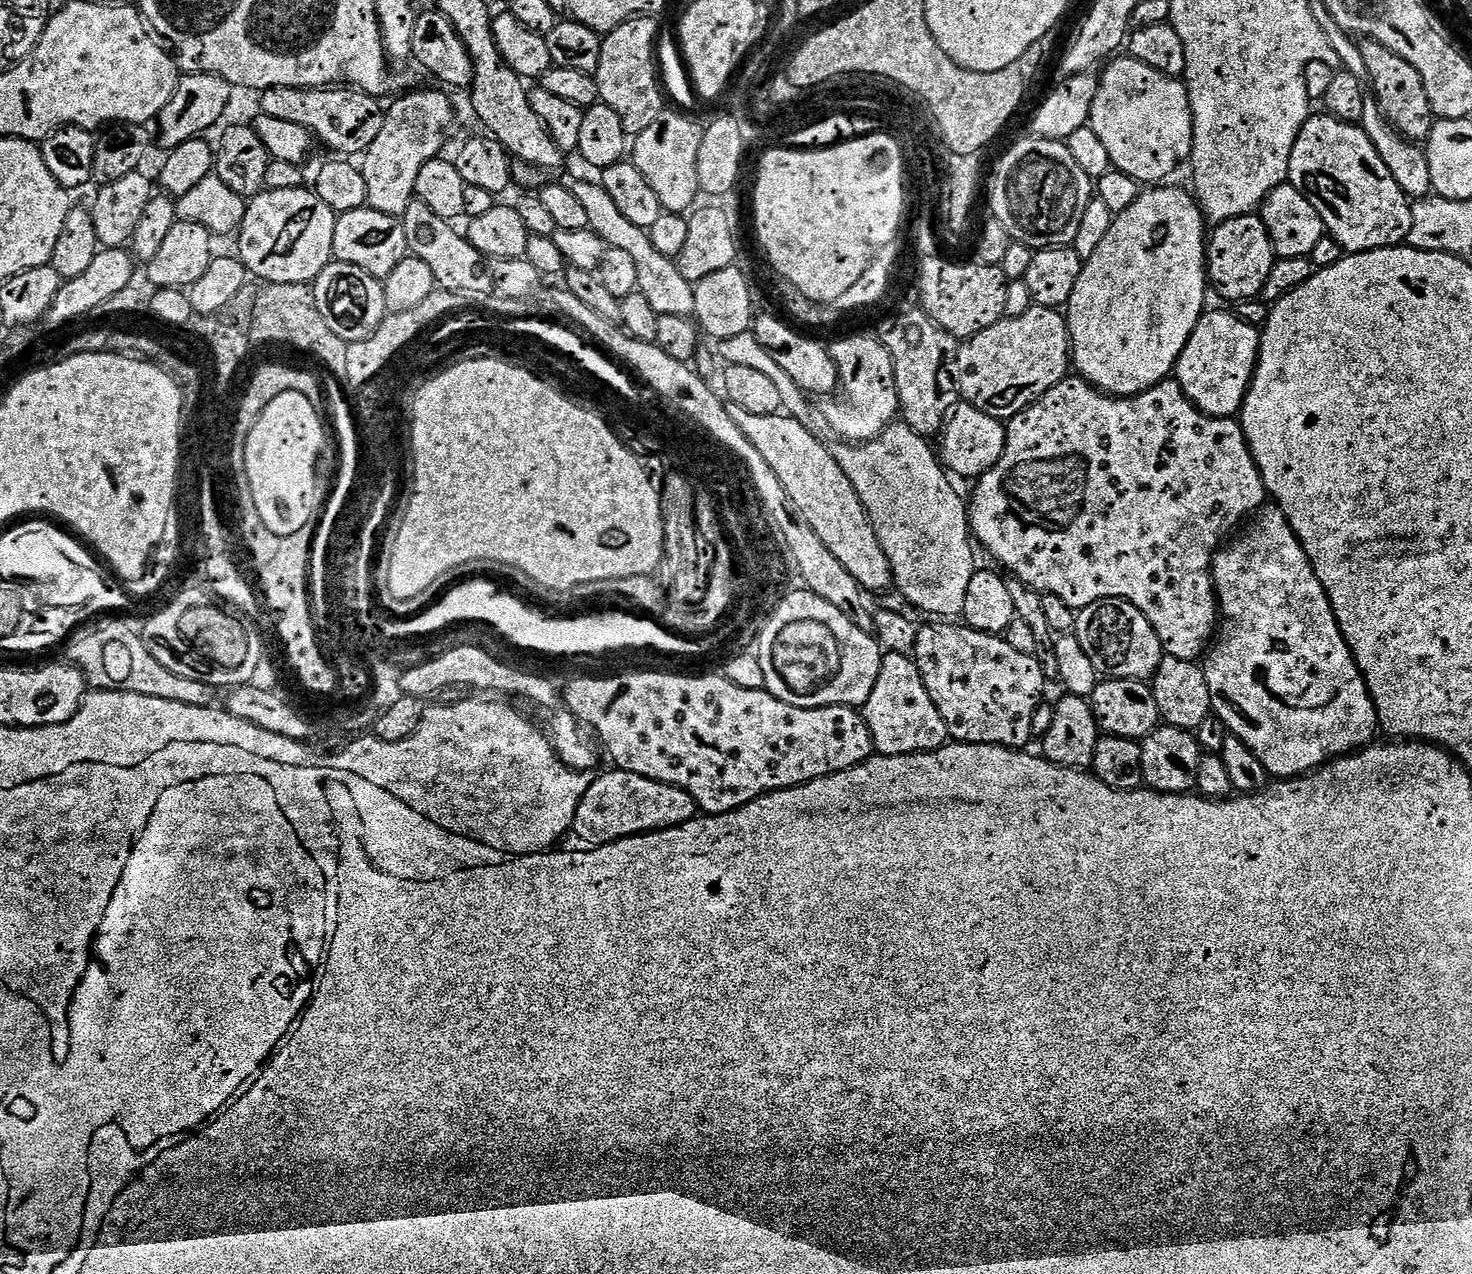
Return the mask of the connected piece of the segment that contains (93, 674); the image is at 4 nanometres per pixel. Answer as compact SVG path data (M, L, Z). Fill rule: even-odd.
M100 618L76 629L63 645L67 663L84 673L84 679L93 689L110 692L133 692L150 698L166 698L182 702L186 706L207 708L218 700L217 689L209 684L194 682L194 678L182 678L174 670L166 670L154 654L144 645L139 631L131 632L124 628L120 618ZM217 696L217 700L216 700Z

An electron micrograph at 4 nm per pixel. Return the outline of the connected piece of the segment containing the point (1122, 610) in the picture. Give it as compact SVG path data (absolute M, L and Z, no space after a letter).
M1099 600L1079 609L1076 612L1074 635L1078 638L1078 642L1082 642L1082 650L1086 650L1086 658L1094 662L1094 670L1097 674L1113 680L1151 681L1152 675L1160 665L1160 659L1166 654L1146 614L1142 614L1142 610L1138 610L1138 606L1134 606L1129 600Z

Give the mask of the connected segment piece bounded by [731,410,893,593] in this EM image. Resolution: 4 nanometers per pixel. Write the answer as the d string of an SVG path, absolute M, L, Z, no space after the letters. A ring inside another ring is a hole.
M736 410L731 413L731 417L751 448L762 454L770 470L777 475L796 515L810 526L822 546L826 546L826 550L830 550L830 554L834 554L834 558L846 566L848 573L860 583L861 589L871 593L882 591L887 584L889 587L893 578L888 559L868 522L868 513L864 511L863 504L831 451L827 447L824 449L804 429L805 425L801 421L793 420L787 414L755 416Z

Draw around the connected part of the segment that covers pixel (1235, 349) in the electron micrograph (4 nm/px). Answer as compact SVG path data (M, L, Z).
M1205 311L1198 326L1194 326L1174 369L1174 379L1182 386L1186 398L1192 400L1195 408L1205 412L1207 416L1229 418L1235 417L1243 409L1248 387L1252 385L1252 376L1256 372L1256 363L1260 360L1260 333L1261 329L1242 322L1242 318L1238 318L1235 311Z

